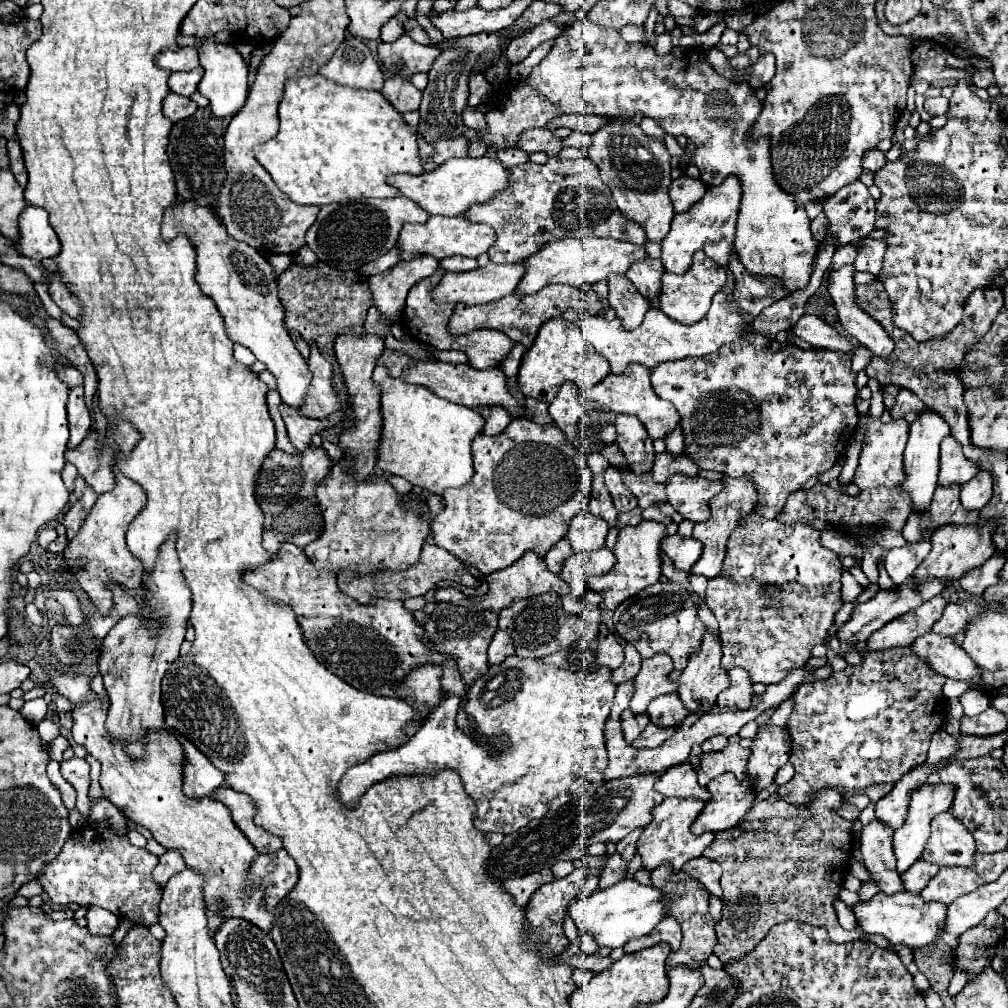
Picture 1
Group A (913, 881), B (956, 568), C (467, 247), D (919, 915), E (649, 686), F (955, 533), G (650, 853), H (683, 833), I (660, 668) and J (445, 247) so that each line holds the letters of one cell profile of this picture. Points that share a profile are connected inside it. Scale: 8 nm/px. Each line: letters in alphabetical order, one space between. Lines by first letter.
A
B F
C J
D
E I
G H

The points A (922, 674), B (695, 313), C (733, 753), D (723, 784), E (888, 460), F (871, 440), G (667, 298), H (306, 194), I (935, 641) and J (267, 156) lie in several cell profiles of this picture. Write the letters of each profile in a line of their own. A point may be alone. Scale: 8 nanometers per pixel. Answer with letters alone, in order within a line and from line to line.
A
B G
C
D
E F
H J
I

